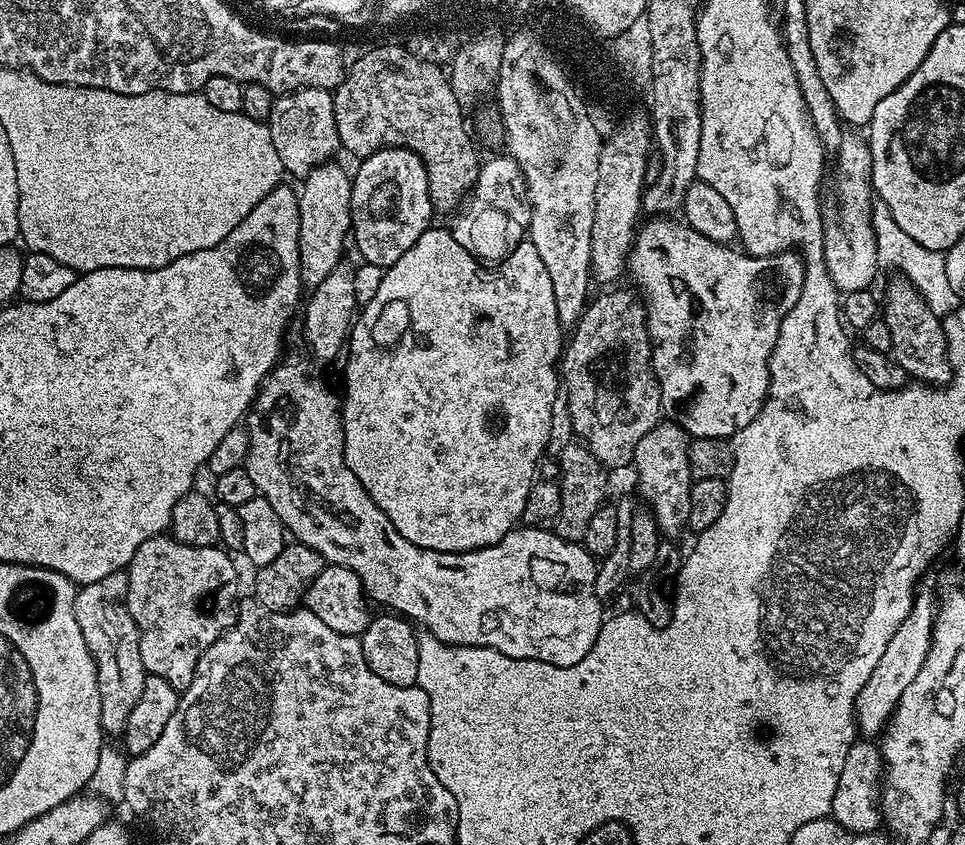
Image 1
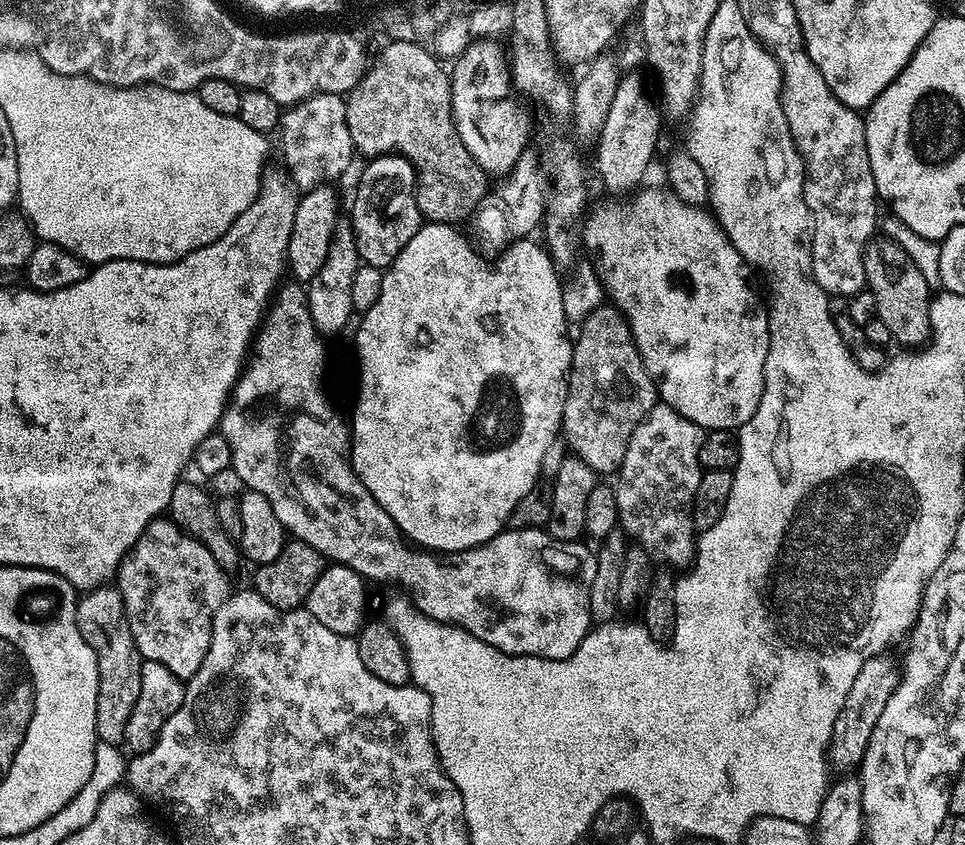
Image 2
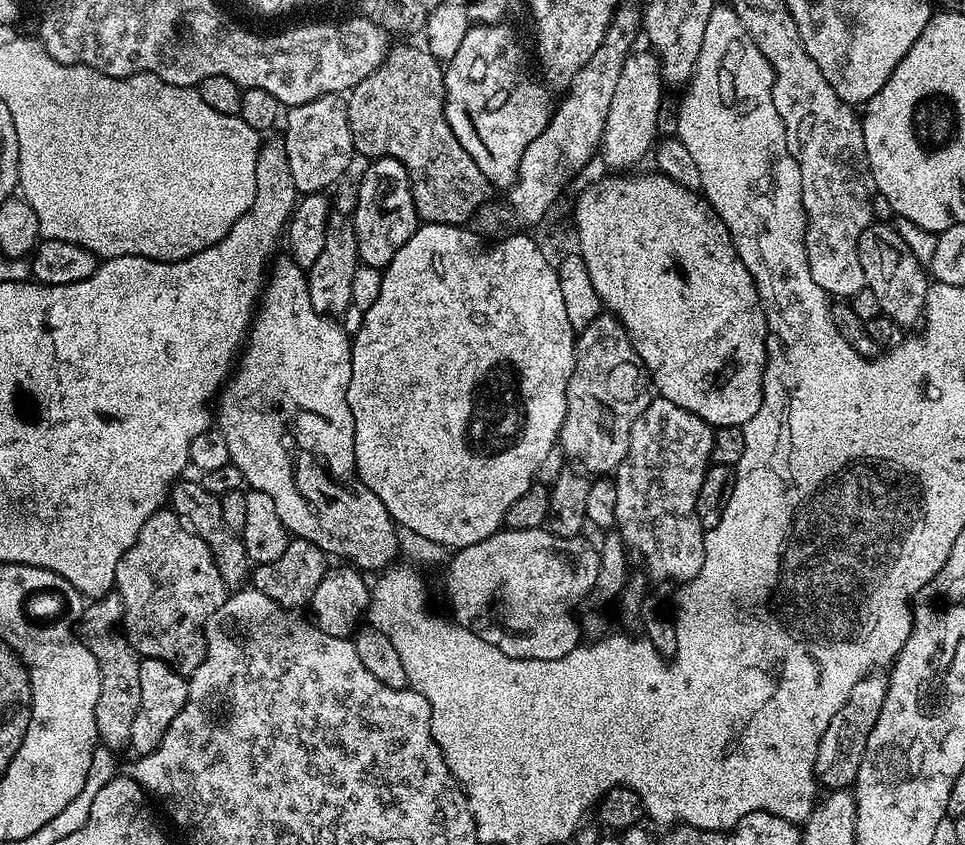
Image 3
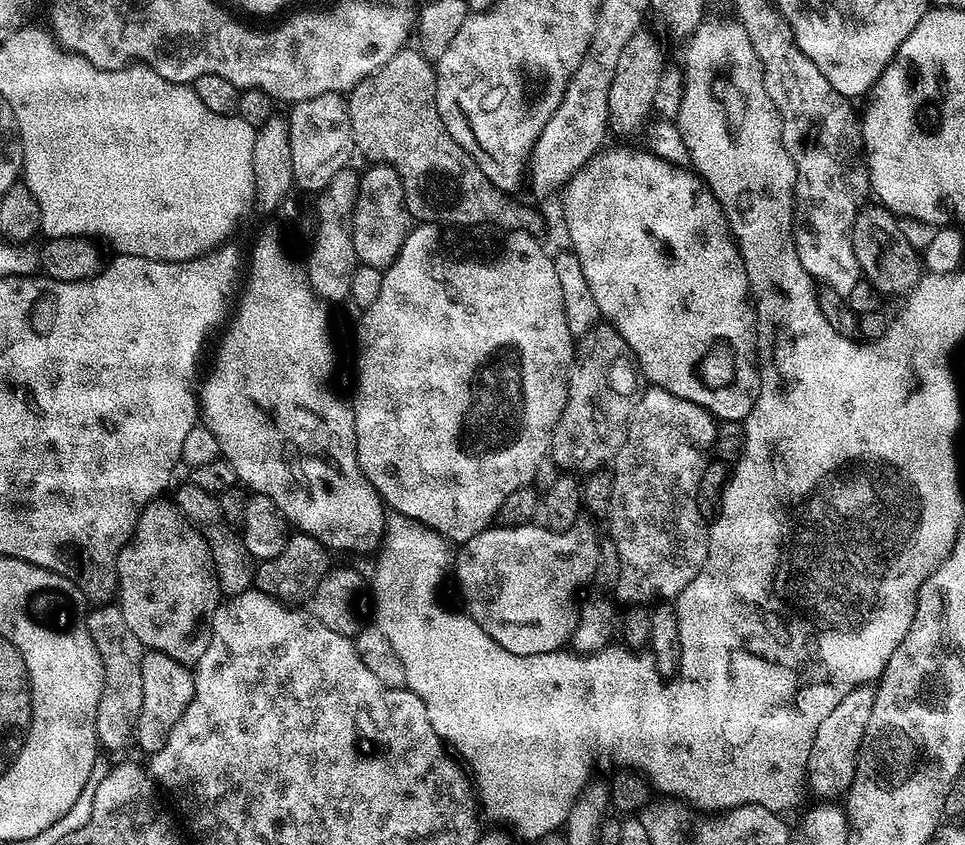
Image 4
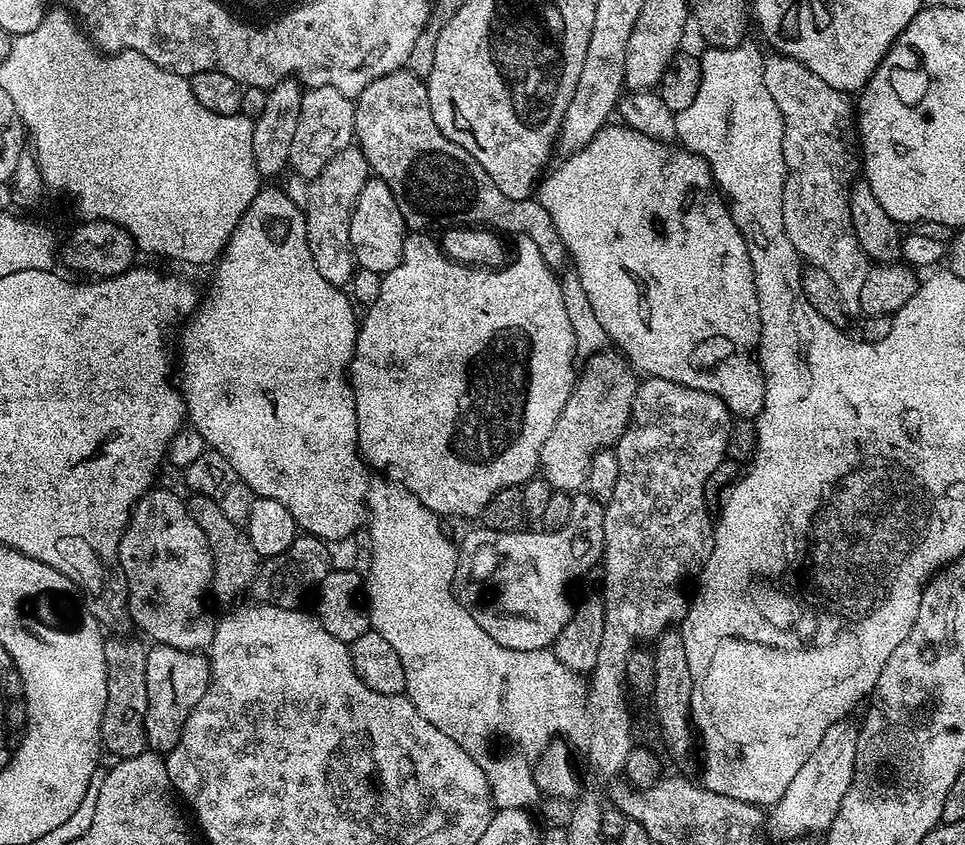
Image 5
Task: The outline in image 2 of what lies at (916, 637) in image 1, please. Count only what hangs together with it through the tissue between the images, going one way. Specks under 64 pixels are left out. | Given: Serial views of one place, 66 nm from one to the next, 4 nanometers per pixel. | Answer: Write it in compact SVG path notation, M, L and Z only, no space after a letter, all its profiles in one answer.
M881 654L870 658L866 666L854 678L854 686L850 686L850 694L846 694L846 702L840 711L838 731L834 737L834 751L831 753L831 761L840 770L852 770L864 759L864 751L870 742L870 734L874 734L874 726L878 726L878 718L882 710L886 710L886 702L890 702L890 696L894 694L902 675L901 665L892 654Z

